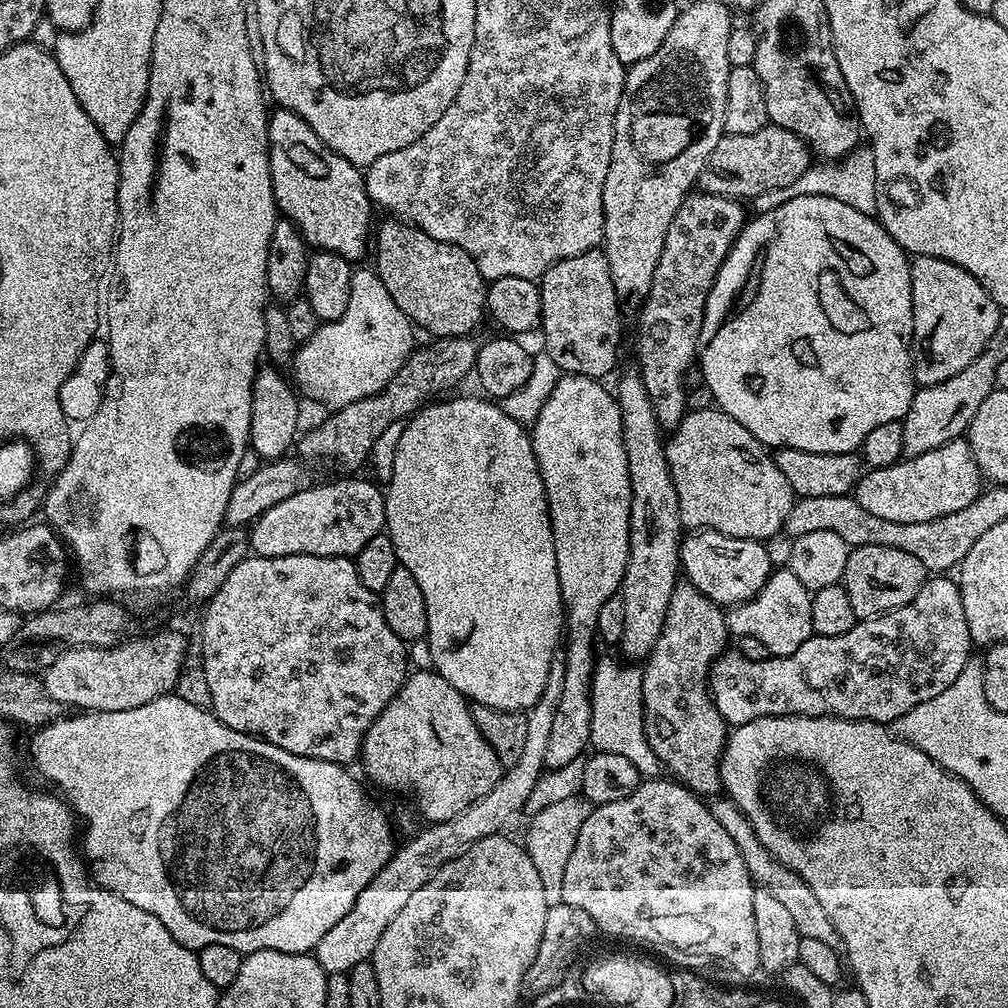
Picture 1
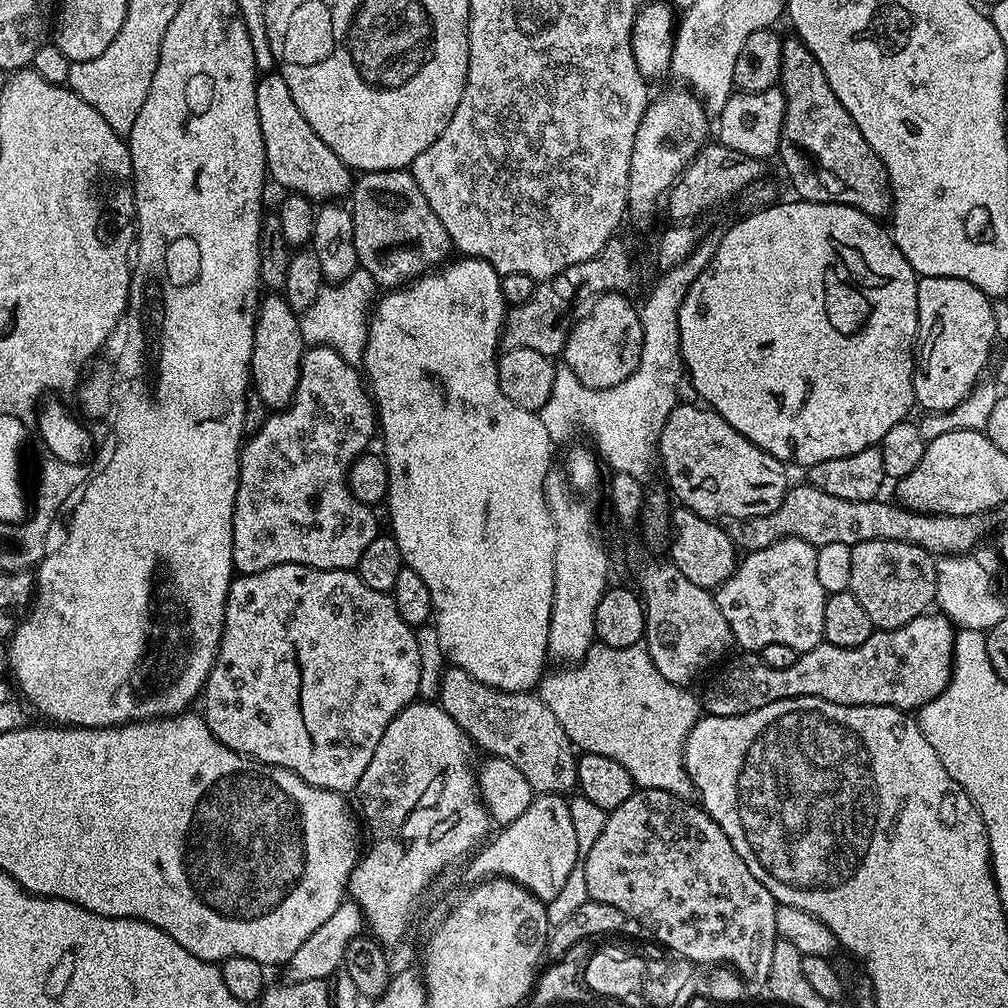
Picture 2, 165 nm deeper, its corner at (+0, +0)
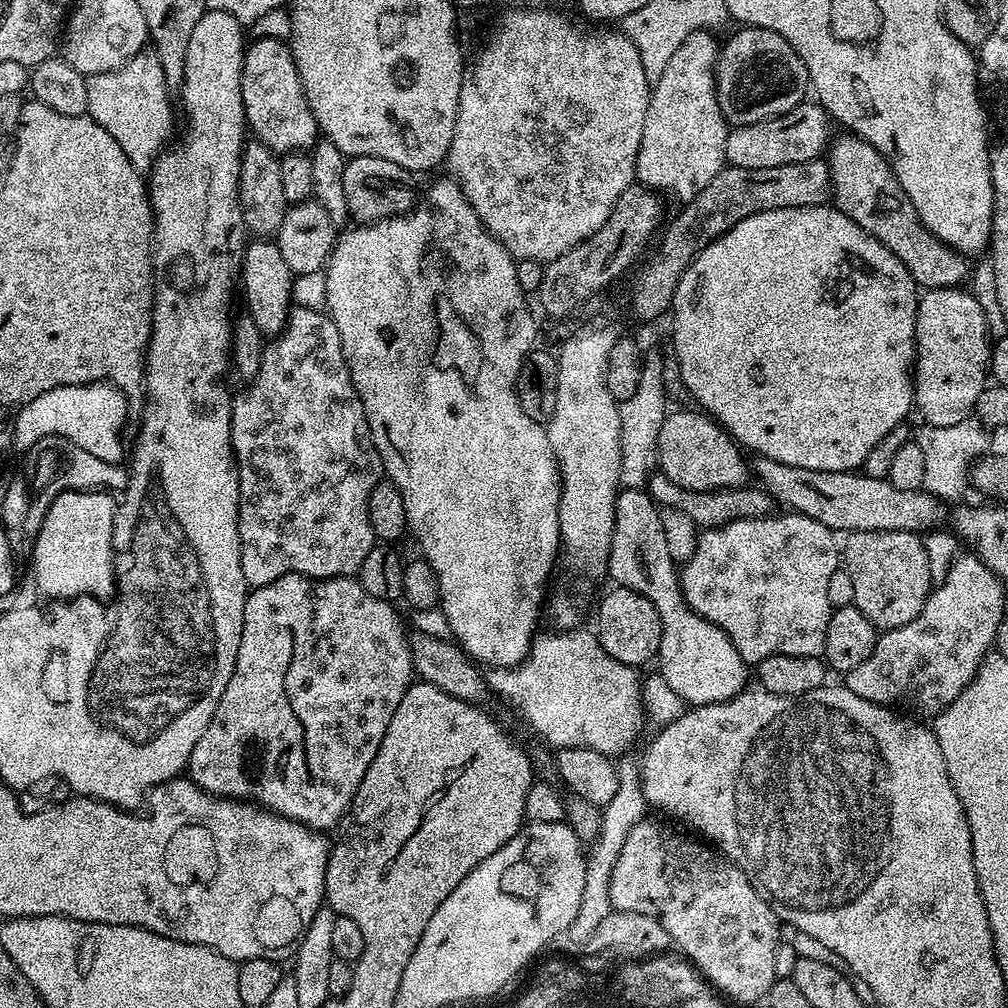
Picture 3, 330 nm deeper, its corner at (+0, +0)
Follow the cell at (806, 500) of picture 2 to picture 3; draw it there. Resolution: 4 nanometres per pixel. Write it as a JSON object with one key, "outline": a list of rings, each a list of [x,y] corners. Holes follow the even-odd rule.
{"outline":[[[657,470],[648,477],[646,491],[653,502],[661,509],[682,510],[682,514],[686,514],[686,518],[690,518],[690,522],[694,522],[697,529],[703,530],[706,528],[721,528],[735,520],[753,520],[754,518],[773,515],[778,504],[774,497],[759,486],[748,487],[719,488],[713,492],[686,490],[674,482],[670,482],[670,478],[666,478],[663,472]]]}

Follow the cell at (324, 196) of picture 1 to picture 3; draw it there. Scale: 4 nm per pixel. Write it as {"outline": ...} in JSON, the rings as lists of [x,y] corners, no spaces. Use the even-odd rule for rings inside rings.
{"outline":[[[264,36],[247,45],[242,62],[242,102],[244,103],[244,119],[259,143],[265,144],[271,152],[287,154],[303,152],[311,149],[318,139],[316,119],[306,102],[306,94],[302,90],[302,82],[298,74],[298,66],[292,57],[291,47],[272,36]]]}

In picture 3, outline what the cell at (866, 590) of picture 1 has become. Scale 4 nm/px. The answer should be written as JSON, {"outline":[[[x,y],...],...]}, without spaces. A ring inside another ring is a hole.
{"outline":[[[878,530],[877,532],[850,532],[842,544],[842,567],[850,574],[854,585],[854,604],[880,632],[889,632],[906,622],[914,622],[922,614],[922,606],[932,593],[934,583],[930,574],[930,559],[926,556],[923,539],[914,532]]]}

